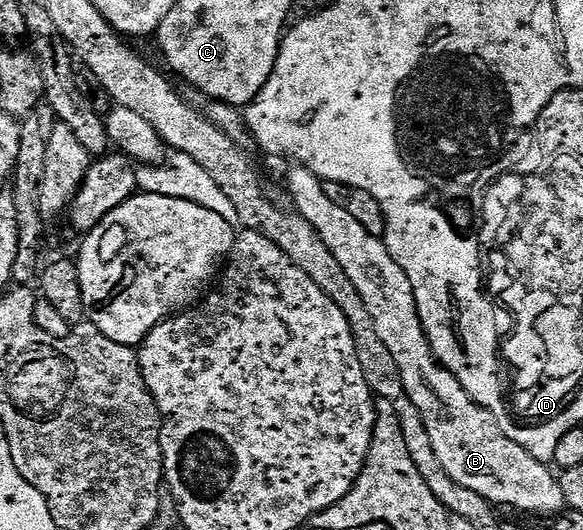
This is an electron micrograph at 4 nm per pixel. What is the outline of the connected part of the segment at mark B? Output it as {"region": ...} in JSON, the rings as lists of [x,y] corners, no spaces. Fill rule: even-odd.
{"region":[[[295,170],[287,174],[287,186],[295,201],[294,209],[313,224],[317,236],[325,240],[325,248],[337,256],[337,264],[341,264],[341,268],[345,268],[345,276],[353,280],[353,288],[361,292],[365,308],[369,308],[373,315],[377,336],[381,336],[385,348],[389,348],[397,363],[397,372],[401,372],[401,384],[405,384],[409,400],[417,404],[417,412],[421,412],[421,420],[425,420],[429,441],[433,443],[433,452],[437,452],[437,460],[441,460],[441,468],[445,468],[461,488],[469,488],[469,492],[485,496],[485,500],[496,508],[512,506],[515,510],[528,510],[531,514],[562,514],[567,501],[562,481],[551,475],[552,467],[525,452],[521,444],[509,440],[509,436],[501,432],[497,420],[493,420],[493,412],[474,402],[469,392],[465,392],[463,385],[431,351],[431,340],[418,315],[413,284],[409,284],[409,276],[405,276],[401,264],[393,260],[386,241],[370,235],[350,215],[346,205],[339,203],[338,206],[327,195],[328,187],[317,175]]]}

